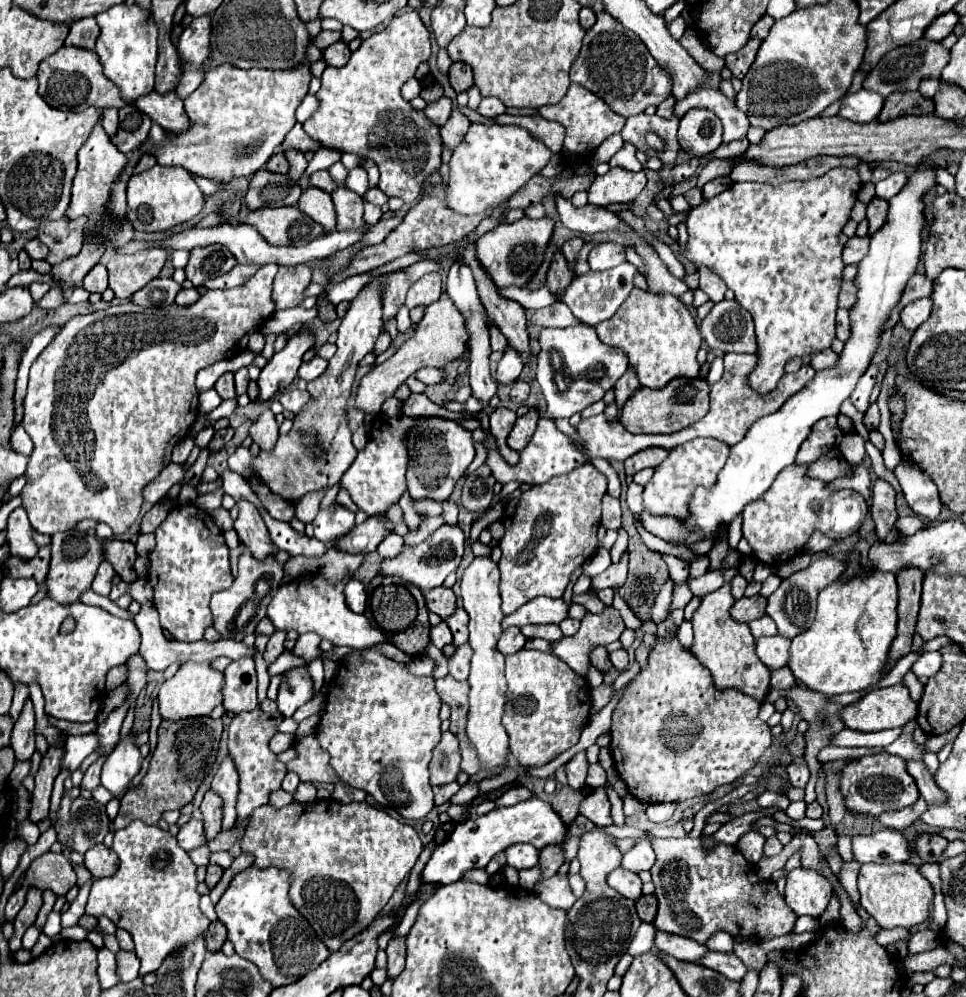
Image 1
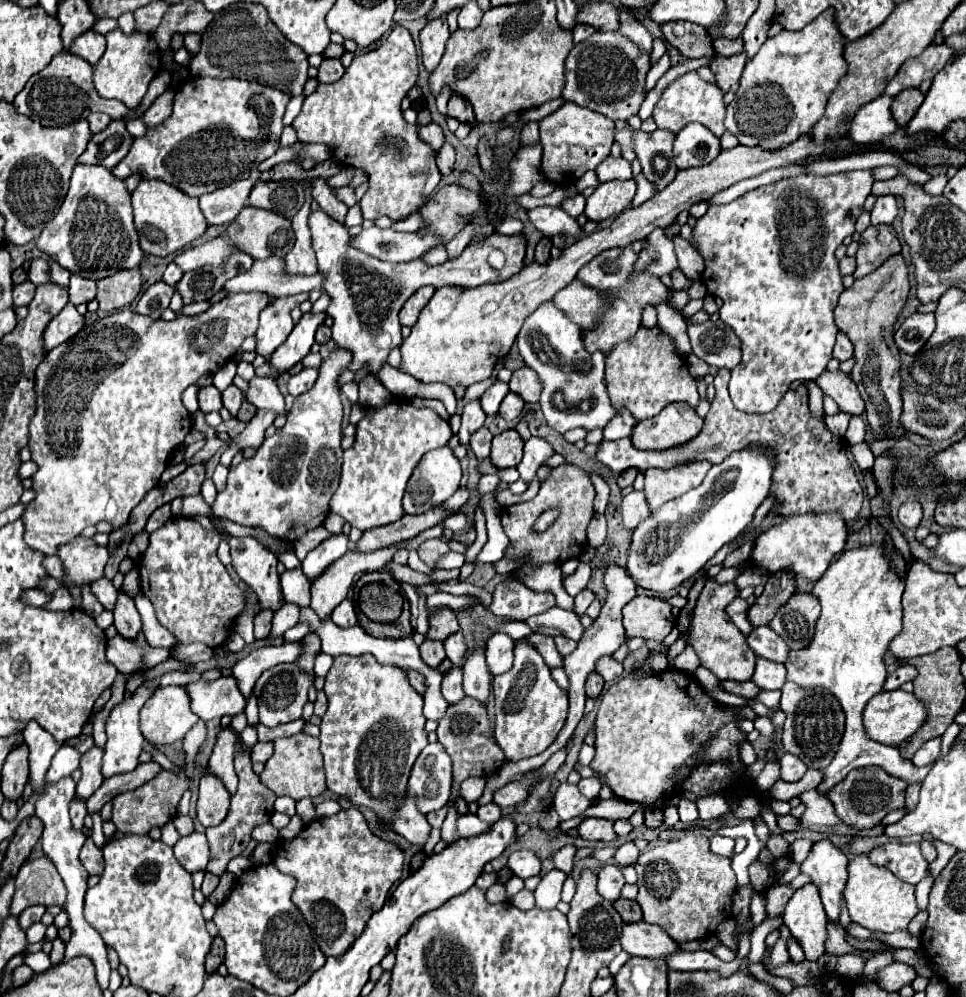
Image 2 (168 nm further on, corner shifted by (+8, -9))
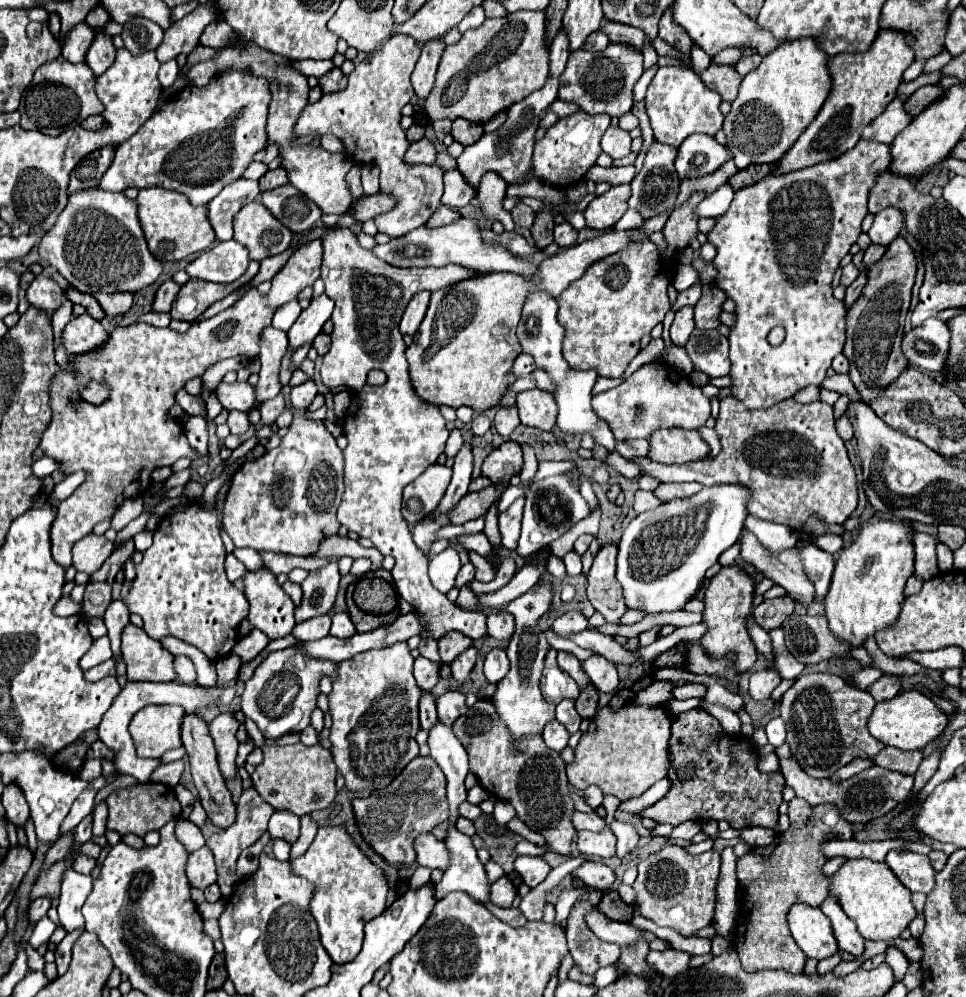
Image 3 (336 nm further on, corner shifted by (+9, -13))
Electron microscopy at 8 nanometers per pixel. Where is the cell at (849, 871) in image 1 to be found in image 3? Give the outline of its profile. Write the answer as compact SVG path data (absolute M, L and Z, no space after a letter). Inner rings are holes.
M887 948L885 952L885 962L893 968L893 972L895 972L895 976L897 976L897 980L901 980L903 976L905 976L905 972L907 972L907 958L905 958L905 954L901 954L901 950L897 950L897 948Z

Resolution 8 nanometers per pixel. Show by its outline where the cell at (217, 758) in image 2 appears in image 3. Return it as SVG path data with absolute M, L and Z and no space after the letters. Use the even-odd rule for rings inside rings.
M231 712L219 714L209 726L211 738L213 738L215 748L217 748L219 768L221 768L221 774L225 780L233 780L237 774L237 764L235 764L237 746L239 746L237 738L235 738L237 728L239 728L239 722L233 718Z

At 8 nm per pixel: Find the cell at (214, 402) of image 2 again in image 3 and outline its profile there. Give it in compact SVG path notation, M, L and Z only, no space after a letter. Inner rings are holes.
M185 390L177 392L177 404L181 404L181 408L185 410L185 414L189 416L203 416L207 418L207 408L201 396L191 396Z

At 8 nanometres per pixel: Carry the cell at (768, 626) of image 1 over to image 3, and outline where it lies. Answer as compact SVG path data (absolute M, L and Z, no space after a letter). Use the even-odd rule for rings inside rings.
M771 630L769 636L773 642L773 668L781 674L781 678L797 678L805 666L799 660L795 660L795 656L791 656L791 652L787 650L783 630Z

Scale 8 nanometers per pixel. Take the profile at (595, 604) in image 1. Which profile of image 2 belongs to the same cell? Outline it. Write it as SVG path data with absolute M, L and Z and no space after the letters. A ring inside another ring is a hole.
M528 564L514 574L520 582L524 582L532 592L552 592L556 598L556 606L564 610L572 610L574 598L566 594L562 586L562 572L558 564Z

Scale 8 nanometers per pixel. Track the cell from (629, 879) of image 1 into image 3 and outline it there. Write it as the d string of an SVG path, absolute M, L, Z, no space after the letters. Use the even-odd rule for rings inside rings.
M591 860L585 862L583 866L579 866L571 876L583 880L587 886L591 886L593 890L597 890L601 894L609 892L611 886L615 884L615 872L609 866L605 866L601 862L591 862Z

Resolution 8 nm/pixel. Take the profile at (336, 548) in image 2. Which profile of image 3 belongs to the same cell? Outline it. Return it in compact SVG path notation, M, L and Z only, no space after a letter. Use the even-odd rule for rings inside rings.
M329 562L325 568L309 572L309 576L301 582L303 602L299 608L295 608L295 620L303 622L313 616L329 614L335 604L339 580L341 574L337 562Z

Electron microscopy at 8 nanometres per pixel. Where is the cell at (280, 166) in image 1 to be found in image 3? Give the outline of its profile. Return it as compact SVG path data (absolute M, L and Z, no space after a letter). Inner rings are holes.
M277 168L277 170L269 170L261 180L259 180L259 186L261 190L271 190L271 188L279 188L279 186L285 186L289 182L289 176L287 176L287 170L283 168Z

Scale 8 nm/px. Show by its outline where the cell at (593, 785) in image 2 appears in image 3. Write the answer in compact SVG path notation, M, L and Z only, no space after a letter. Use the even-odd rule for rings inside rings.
M589 786L589 788L583 792L583 798L585 798L585 802L595 810L595 808L601 806L601 802L603 802L603 792L601 792L597 786Z

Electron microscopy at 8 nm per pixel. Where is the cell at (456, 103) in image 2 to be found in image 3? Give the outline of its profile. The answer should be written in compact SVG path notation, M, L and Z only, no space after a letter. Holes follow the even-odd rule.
M455 118L451 134L457 142L461 142L463 146L469 146L469 144L475 144L475 140L479 140L483 136L483 126L469 122L465 118Z

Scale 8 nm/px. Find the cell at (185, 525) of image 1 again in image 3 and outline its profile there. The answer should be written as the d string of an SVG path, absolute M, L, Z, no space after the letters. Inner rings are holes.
M195 502L185 512L165 516L159 522L153 546L143 552L133 592L127 598L127 608L143 618L143 628L151 638L175 636L199 648L213 662L231 654L239 638L237 628L247 618L249 604L243 592L225 576L225 554L217 510Z

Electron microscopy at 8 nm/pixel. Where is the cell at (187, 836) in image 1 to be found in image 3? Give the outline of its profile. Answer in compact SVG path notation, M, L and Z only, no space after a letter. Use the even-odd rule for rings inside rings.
M203 846L203 848L199 848L199 850L195 850L195 852L189 854L189 860L187 860L187 878L189 878L191 886L201 888L201 890L217 880L213 852L207 846Z

